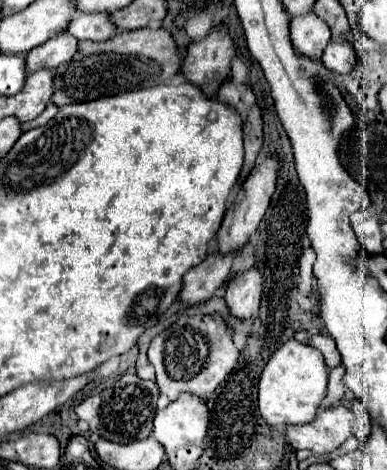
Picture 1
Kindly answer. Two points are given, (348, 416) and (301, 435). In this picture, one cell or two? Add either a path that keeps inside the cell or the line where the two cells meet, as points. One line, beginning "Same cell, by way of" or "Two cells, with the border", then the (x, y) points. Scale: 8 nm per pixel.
Same cell, by way of (322, 439)

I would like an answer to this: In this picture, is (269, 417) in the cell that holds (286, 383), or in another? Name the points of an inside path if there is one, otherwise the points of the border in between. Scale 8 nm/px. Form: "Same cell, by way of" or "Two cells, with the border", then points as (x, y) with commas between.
Same cell, by way of (274, 400)

